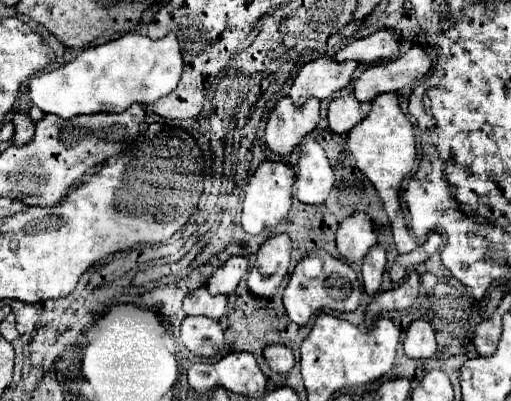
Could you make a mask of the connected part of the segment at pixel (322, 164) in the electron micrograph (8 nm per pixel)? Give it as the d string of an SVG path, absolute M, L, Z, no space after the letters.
M308 139L300 145L294 193L306 205L320 205L334 187L334 171L318 141Z

